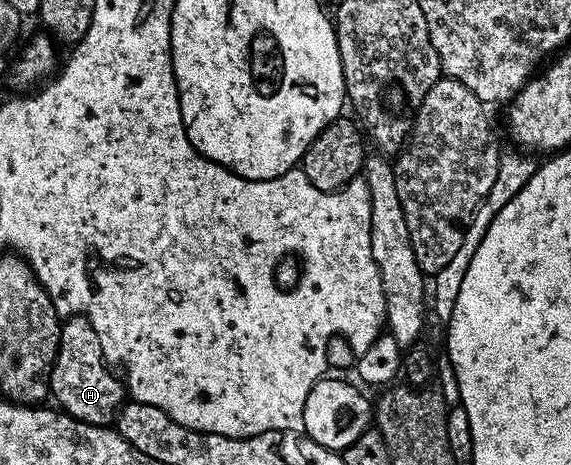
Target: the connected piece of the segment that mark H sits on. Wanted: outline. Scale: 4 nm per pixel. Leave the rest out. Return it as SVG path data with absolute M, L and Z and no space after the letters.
M68 317L59 331L59 351L51 368L49 390L53 398L55 394L56 400L60 402L56 403L76 422L87 422L90 426L114 423L125 402L125 386L110 372L97 332L93 332L87 317Z

